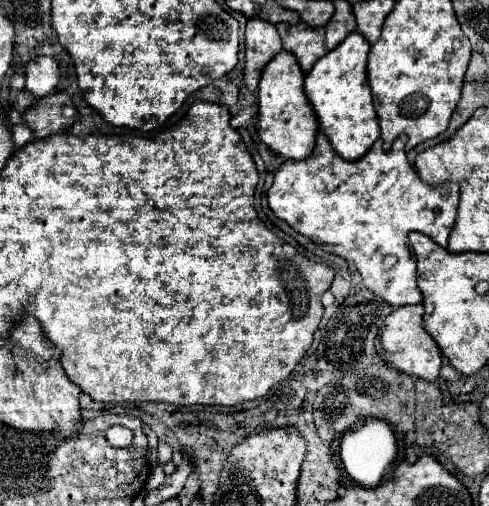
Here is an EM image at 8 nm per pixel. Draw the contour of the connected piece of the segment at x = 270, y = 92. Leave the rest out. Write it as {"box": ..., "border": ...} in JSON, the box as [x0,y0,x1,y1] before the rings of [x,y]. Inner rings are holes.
{"box":[257,51,317,161],"border":[[[281,51],[277,57],[273,57],[267,67],[263,69],[261,81],[259,81],[259,105],[257,105],[257,131],[261,141],[277,155],[293,161],[301,161],[313,153],[315,147],[315,135],[317,135],[317,119],[313,115],[313,109],[303,95],[303,71],[297,65],[297,59]]]}

